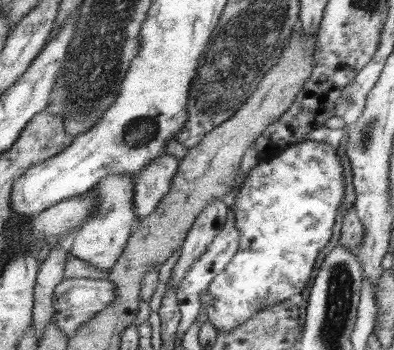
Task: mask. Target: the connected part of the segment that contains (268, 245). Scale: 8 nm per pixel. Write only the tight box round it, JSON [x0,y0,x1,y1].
[205,140,345,333]

